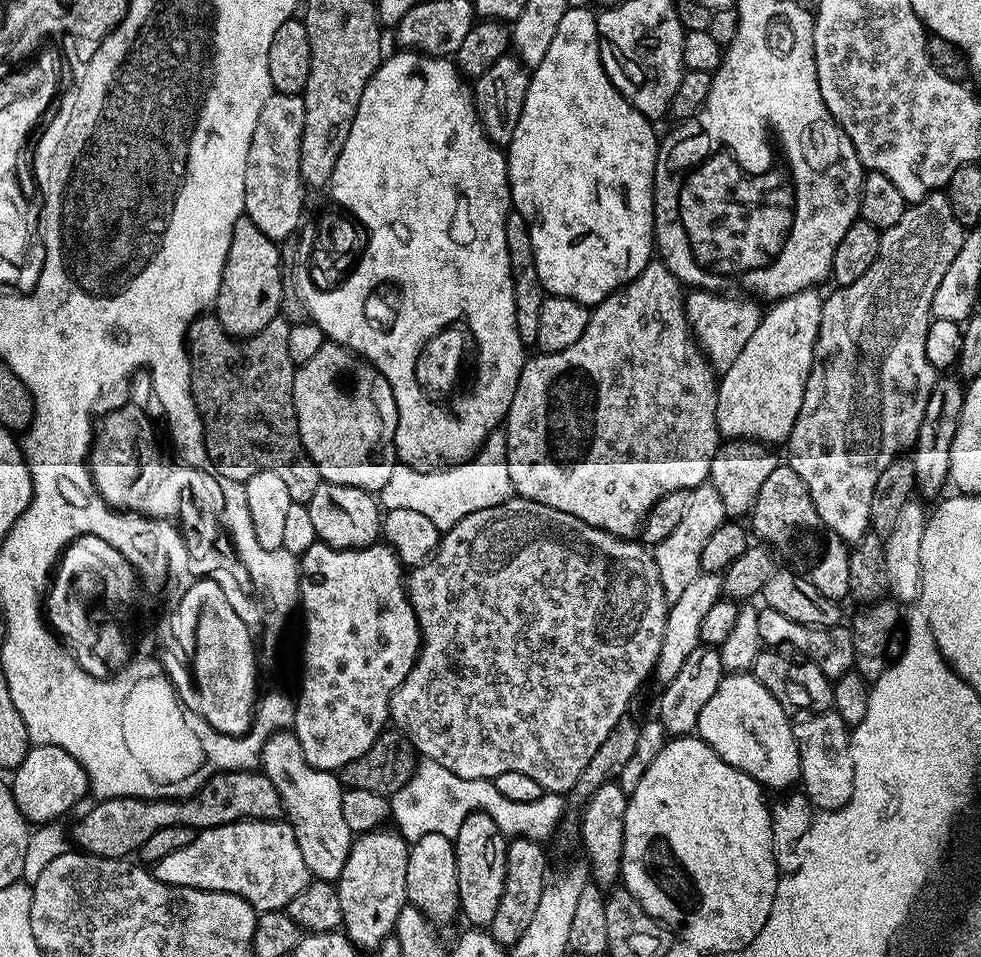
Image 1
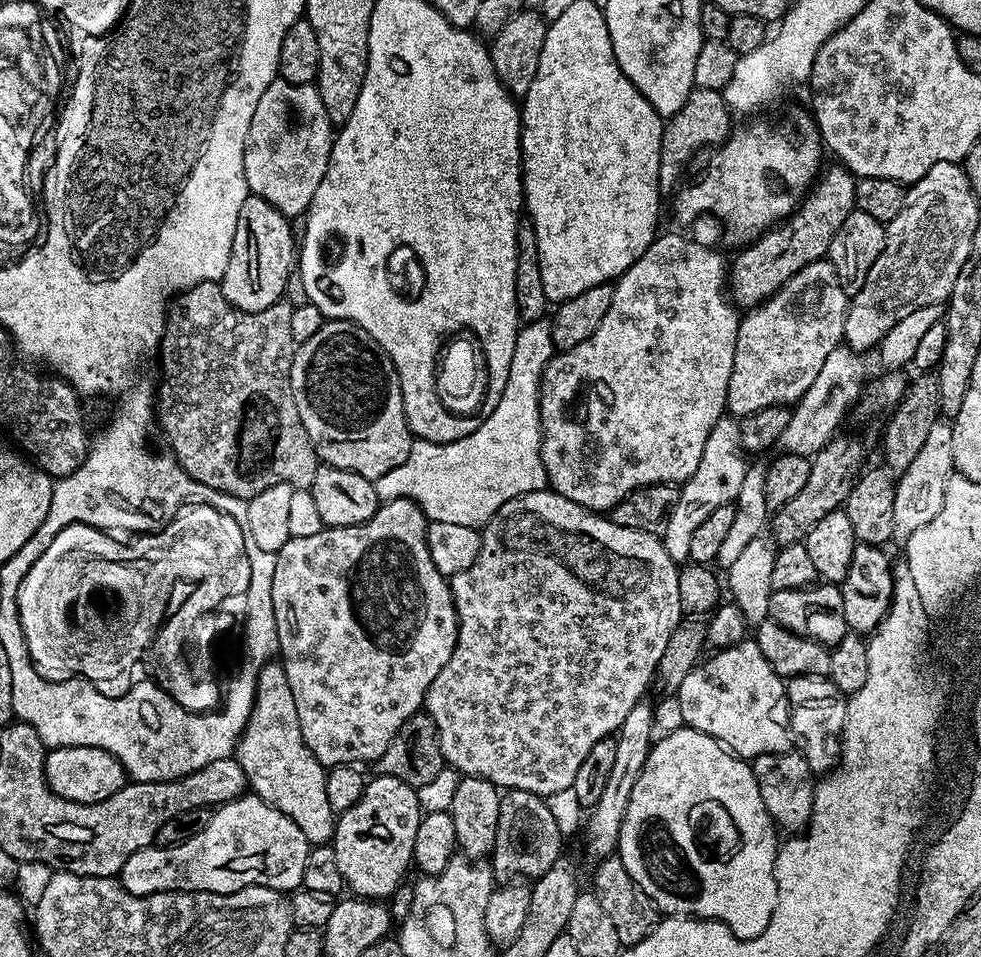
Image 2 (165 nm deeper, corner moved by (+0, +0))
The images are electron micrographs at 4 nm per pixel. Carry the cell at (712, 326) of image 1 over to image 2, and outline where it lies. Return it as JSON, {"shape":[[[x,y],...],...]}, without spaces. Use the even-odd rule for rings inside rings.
{"shape":[[[843,166],[835,167],[825,167],[819,173],[810,191],[801,199],[799,208],[787,220],[769,228],[751,244],[741,247],[733,260],[731,257],[726,272],[726,288],[741,309],[758,307],[787,280],[794,278],[802,266],[810,266],[810,262],[827,257],[830,242],[834,242],[834,234],[838,234],[838,226],[842,226],[842,222],[846,222],[856,208],[857,177]]]}

